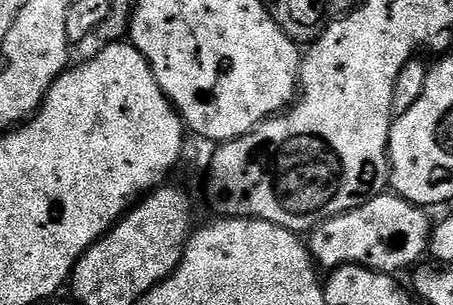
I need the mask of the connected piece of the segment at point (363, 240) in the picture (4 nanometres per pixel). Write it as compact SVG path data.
M376 193L360 207L318 224L307 236L306 242L313 260L321 268L331 269L353 263L395 276L396 271L412 266L415 268L421 262L419 259L425 258L428 238L434 226L433 220L428 220L428 215L425 208L417 207L401 195Z

